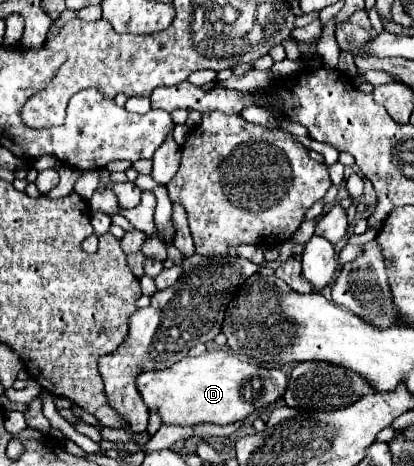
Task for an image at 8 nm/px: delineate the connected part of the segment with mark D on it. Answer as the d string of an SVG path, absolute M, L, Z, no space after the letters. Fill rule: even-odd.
M212 350L196 358L186 356L170 368L142 372L136 378L144 404L156 410L164 424L176 426L240 422L256 410L280 400L286 392L286 382L282 370L240 360L240 356L230 350Z

